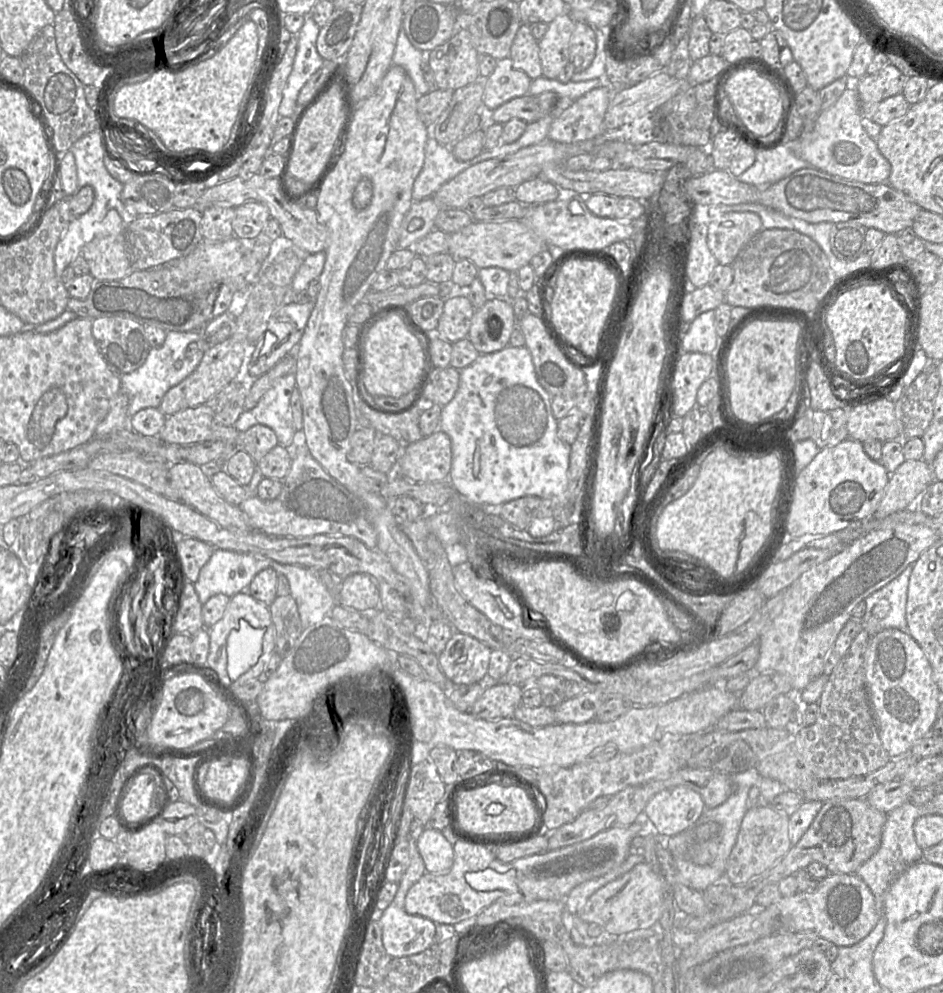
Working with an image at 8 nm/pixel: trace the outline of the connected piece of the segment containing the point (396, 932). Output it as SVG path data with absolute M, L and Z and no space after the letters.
M409 840L409 865L398 883L393 900L381 913L379 918L382 931L382 943L385 951L392 958L420 953L434 943L436 924L425 917L408 914L404 909L404 900L409 888L426 873L416 841Z

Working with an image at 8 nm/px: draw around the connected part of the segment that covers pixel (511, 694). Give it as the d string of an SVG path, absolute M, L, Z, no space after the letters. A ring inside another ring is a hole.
M487 683L482 695L475 701L470 713L486 720L514 717L515 709L521 705L523 686L506 683Z

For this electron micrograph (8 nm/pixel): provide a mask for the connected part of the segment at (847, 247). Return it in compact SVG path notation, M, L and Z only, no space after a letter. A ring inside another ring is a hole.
M856 222L833 224L829 241L833 254L843 261L854 261L866 252L867 228Z

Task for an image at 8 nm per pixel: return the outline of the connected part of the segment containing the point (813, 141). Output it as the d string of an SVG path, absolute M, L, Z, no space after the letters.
M852 83L831 107L817 115L811 132L804 133L802 128L791 149L812 168L830 175L865 184L885 183L891 173L891 165L862 127L861 118L859 95Z

